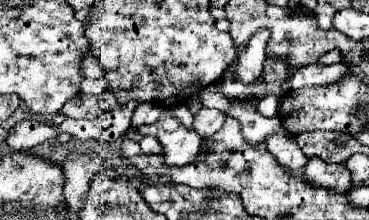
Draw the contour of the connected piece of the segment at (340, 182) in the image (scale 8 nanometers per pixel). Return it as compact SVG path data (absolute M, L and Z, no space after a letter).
M312 157L308 161L306 179L310 183L330 187L330 189L336 189L340 193L348 193L348 189L352 187L352 179L350 179L346 165L328 165L318 157Z

